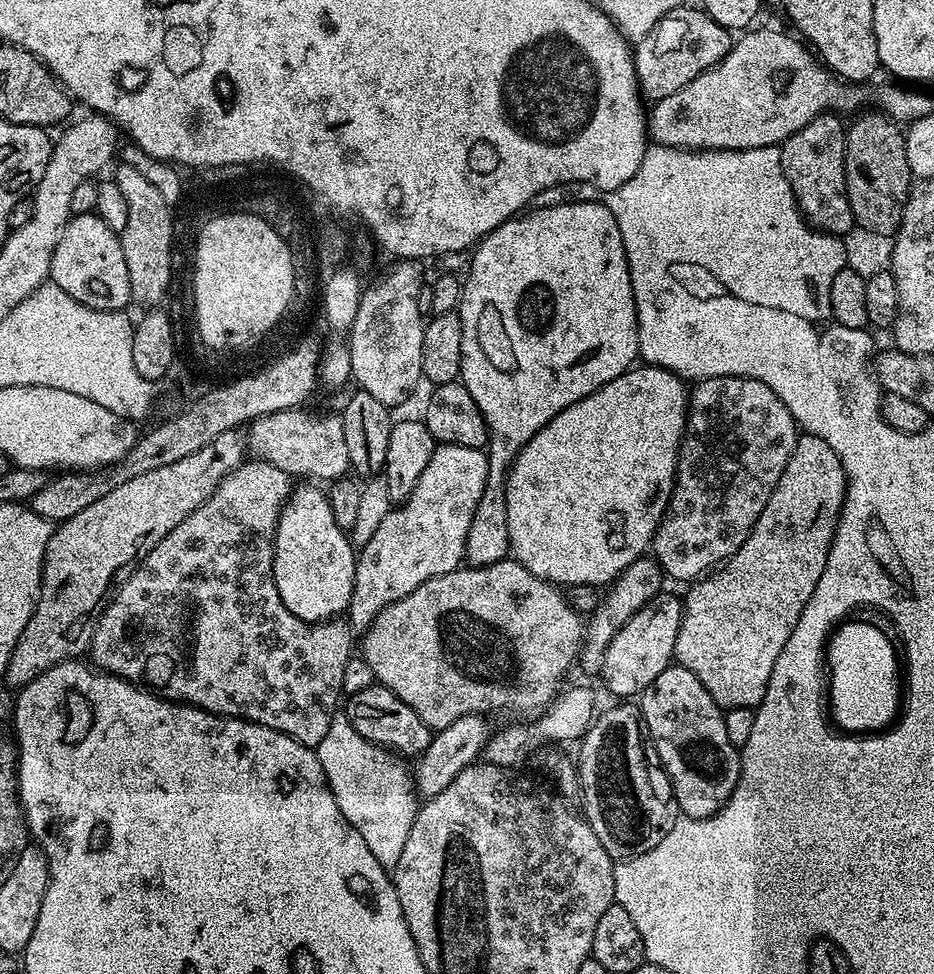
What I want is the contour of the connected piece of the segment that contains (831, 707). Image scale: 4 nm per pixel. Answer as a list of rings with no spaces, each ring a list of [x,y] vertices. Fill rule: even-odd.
[[[850,618],[833,629],[825,644],[825,665],[830,668],[828,712],[831,721],[848,734],[874,734],[887,729],[896,719],[902,704],[902,680],[898,678],[900,660],[891,640],[876,625]]]

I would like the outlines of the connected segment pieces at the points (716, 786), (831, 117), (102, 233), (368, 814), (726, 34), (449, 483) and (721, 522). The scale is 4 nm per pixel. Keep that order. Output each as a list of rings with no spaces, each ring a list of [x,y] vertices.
[[[669,666],[662,670],[662,674],[658,674],[658,678],[654,678],[654,682],[650,682],[645,692],[640,693],[638,711],[647,739],[651,747],[652,744],[656,747],[656,756],[661,760],[657,761],[672,783],[672,796],[676,799],[677,809],[695,820],[713,816],[728,801],[740,777],[740,754],[726,735],[726,722],[720,705],[710,698],[706,686],[702,686],[702,682],[698,682],[690,670]]]
[[[824,112],[814,117],[802,130],[798,130],[783,144],[779,145],[782,170],[790,190],[794,194],[800,215],[813,228],[833,236],[843,237],[844,232],[854,228],[850,202],[846,194],[844,173],[844,138],[846,124],[839,115]]]
[[[91,212],[73,216],[62,230],[50,262],[50,280],[66,290],[70,298],[94,310],[118,312],[133,303],[130,272],[126,270],[119,235]]]
[[[338,714],[330,722],[330,730],[326,730],[326,738],[315,746],[315,754],[318,762],[322,762],[322,770],[328,779],[330,790],[338,802],[338,810],[346,814],[346,822],[362,834],[366,846],[370,846],[370,854],[378,858],[383,868],[389,870],[396,867],[398,858],[402,858],[402,846],[406,846],[406,838],[410,838],[410,826],[416,820],[418,807],[418,793],[414,787],[414,776],[405,761],[399,755],[393,754],[389,749],[373,744],[370,740],[364,740],[358,730],[350,723],[347,715]]]
[[[671,8],[658,26],[654,26],[654,30],[650,30],[650,34],[635,45],[636,81],[649,101],[655,102],[674,94],[674,90],[682,90],[682,86],[713,68],[732,49],[733,33],[718,26],[718,22],[714,22],[707,12],[696,8]]]
[[[440,444],[434,450],[410,498],[393,507],[378,530],[374,530],[374,538],[359,549],[356,581],[346,613],[353,633],[367,632],[382,609],[418,590],[422,582],[450,574],[465,563],[470,518],[474,518],[487,477],[487,451],[453,444]]]
[[[719,376],[718,378],[697,380],[691,385],[688,394],[688,421],[684,424],[684,437],[680,439],[680,453],[676,463],[676,481],[672,487],[672,497],[668,503],[668,509],[664,511],[664,516],[660,520],[660,525],[656,527],[656,534],[650,545],[651,555],[669,581],[695,582],[721,567],[725,560],[729,560],[740,549],[742,542],[746,542],[754,522],[758,522],[758,514],[762,514],[770,494],[778,486],[778,478],[782,478],[782,470],[786,470],[786,462],[790,462],[790,454],[796,445],[797,435],[796,419],[792,417],[790,410],[786,410],[786,406],[778,398],[778,394],[774,394],[774,390],[770,390],[770,386],[766,386],[764,382],[741,376]]]

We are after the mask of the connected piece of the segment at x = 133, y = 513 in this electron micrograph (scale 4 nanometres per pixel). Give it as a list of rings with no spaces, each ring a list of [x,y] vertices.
[[[239,431],[219,434],[194,454],[114,486],[104,498],[69,520],[57,523],[46,546],[40,597],[34,614],[30,614],[30,622],[26,622],[26,630],[22,630],[14,646],[14,654],[10,654],[3,679],[19,690],[38,678],[38,674],[50,670],[50,666],[83,657],[92,642],[94,618],[99,617],[105,607],[116,571],[124,567],[137,568],[146,554],[150,554],[182,518],[194,514],[194,510],[214,494],[222,478],[245,459],[246,440]]]

